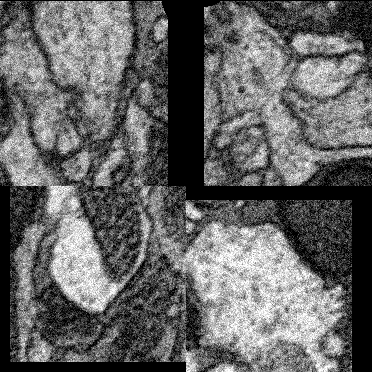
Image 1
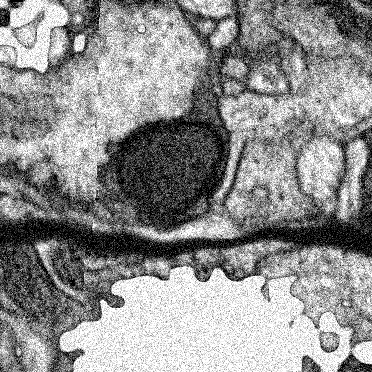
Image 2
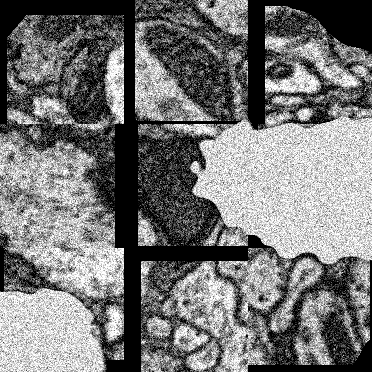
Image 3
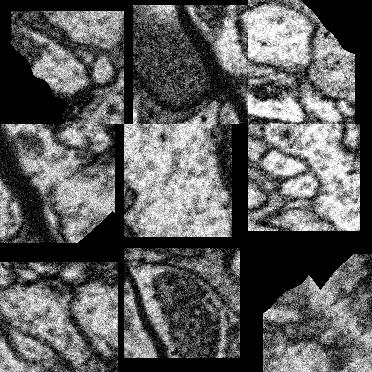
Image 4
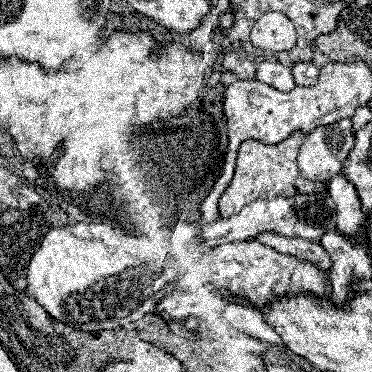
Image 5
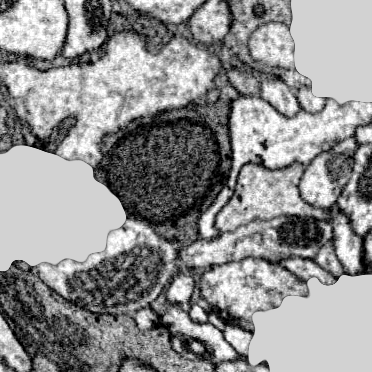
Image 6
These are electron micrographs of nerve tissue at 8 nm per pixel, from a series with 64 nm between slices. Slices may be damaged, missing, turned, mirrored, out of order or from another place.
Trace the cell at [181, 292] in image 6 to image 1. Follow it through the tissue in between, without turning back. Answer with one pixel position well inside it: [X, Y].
[68, 140]

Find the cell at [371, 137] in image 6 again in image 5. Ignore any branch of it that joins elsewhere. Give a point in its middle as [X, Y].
[364, 114]

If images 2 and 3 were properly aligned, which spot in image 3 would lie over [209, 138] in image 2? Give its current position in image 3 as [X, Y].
[187, 235]

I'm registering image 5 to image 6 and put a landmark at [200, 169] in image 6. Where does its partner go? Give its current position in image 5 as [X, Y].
[198, 153]

